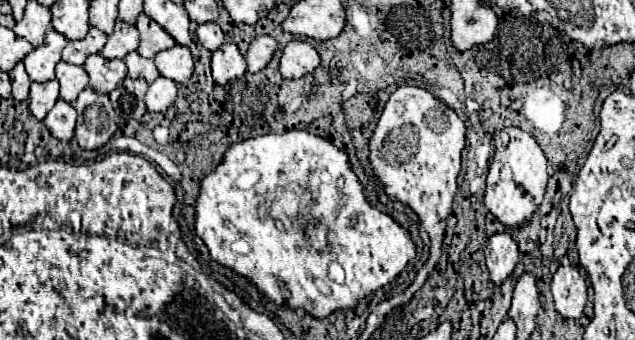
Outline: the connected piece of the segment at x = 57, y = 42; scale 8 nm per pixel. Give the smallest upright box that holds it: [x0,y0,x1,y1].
[24,28,68,82]

